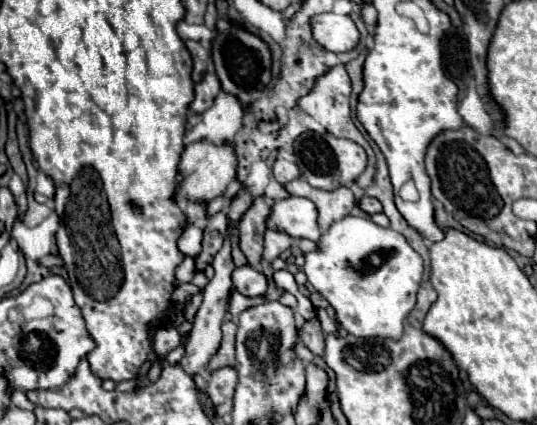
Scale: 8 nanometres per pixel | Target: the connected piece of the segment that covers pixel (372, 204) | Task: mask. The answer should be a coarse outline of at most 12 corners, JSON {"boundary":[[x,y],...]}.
{"boundary":[[361,198],[359,208],[367,214],[383,210],[377,198]]}

